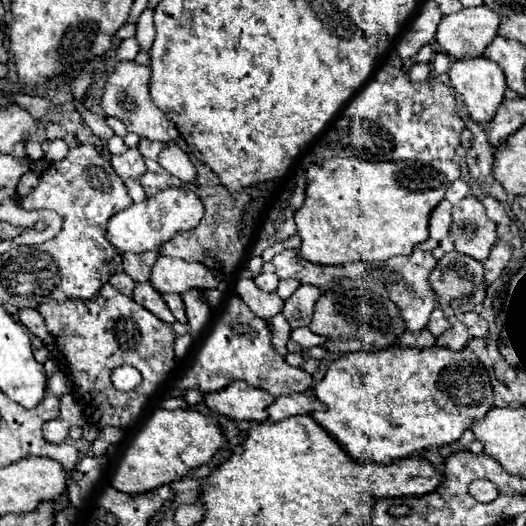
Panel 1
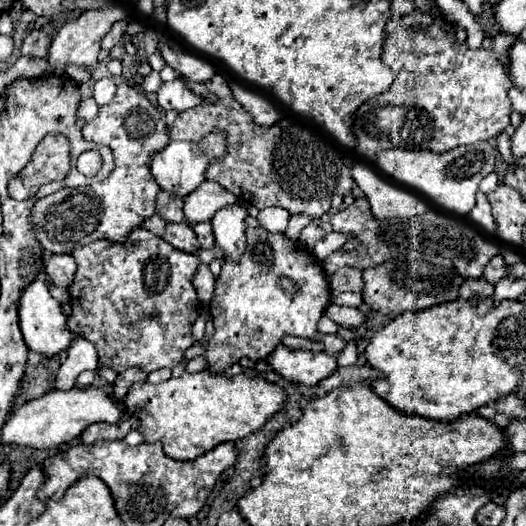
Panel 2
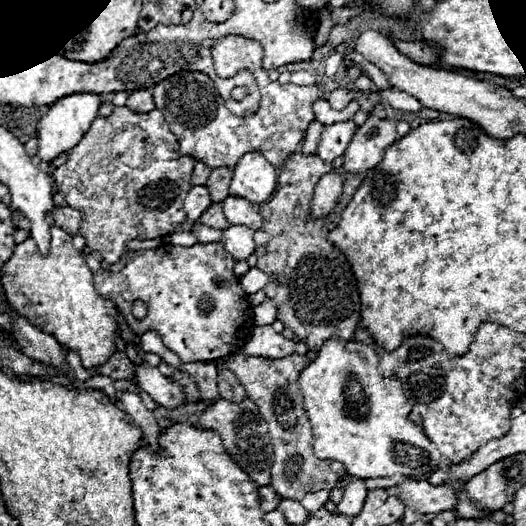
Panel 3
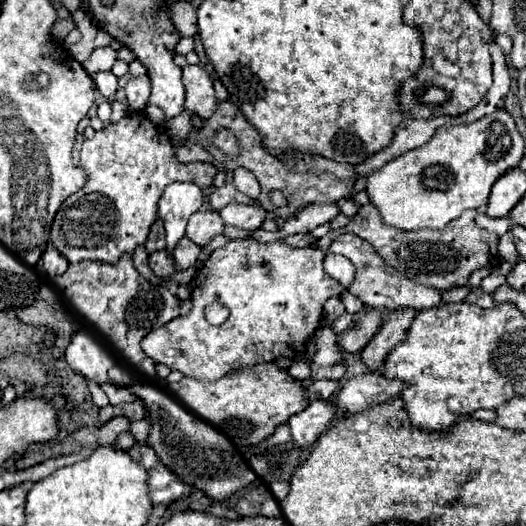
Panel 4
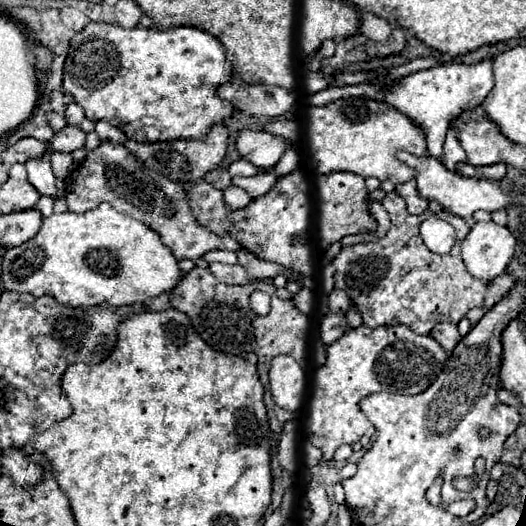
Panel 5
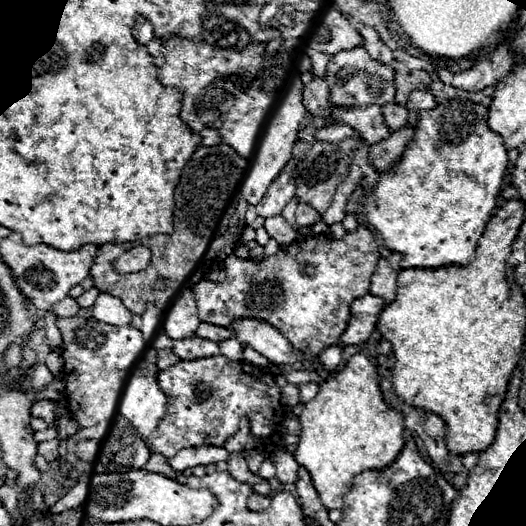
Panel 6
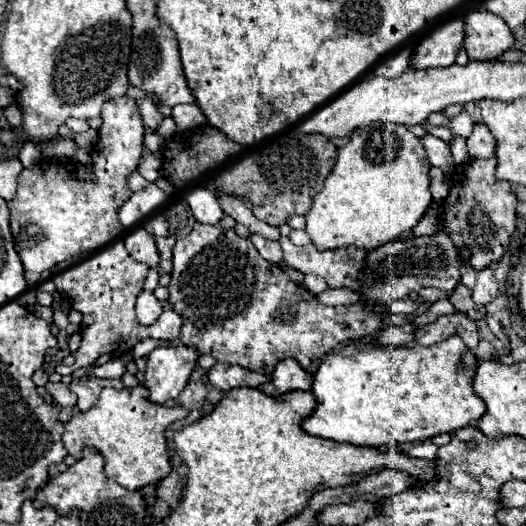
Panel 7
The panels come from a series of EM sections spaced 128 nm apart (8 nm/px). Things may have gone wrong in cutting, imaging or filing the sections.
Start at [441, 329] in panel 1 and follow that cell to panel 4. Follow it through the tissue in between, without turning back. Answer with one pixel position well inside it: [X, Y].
[521, 275]

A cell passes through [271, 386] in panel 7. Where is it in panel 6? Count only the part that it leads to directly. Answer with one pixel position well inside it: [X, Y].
[384, 281]

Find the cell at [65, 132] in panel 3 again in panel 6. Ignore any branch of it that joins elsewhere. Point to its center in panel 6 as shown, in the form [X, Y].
[112, 498]

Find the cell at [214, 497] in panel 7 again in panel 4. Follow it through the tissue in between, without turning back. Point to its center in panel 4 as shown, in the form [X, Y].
[472, 480]

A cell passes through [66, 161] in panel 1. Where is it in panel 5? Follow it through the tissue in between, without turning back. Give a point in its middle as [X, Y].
[393, 358]

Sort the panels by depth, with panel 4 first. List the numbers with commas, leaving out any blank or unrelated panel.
4, 5, 3, 2, 1, 6, 7

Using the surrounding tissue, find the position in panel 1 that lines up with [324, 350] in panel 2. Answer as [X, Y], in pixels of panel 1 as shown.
[278, 385]

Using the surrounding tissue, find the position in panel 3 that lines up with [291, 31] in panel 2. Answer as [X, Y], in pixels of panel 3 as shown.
[467, 236]

